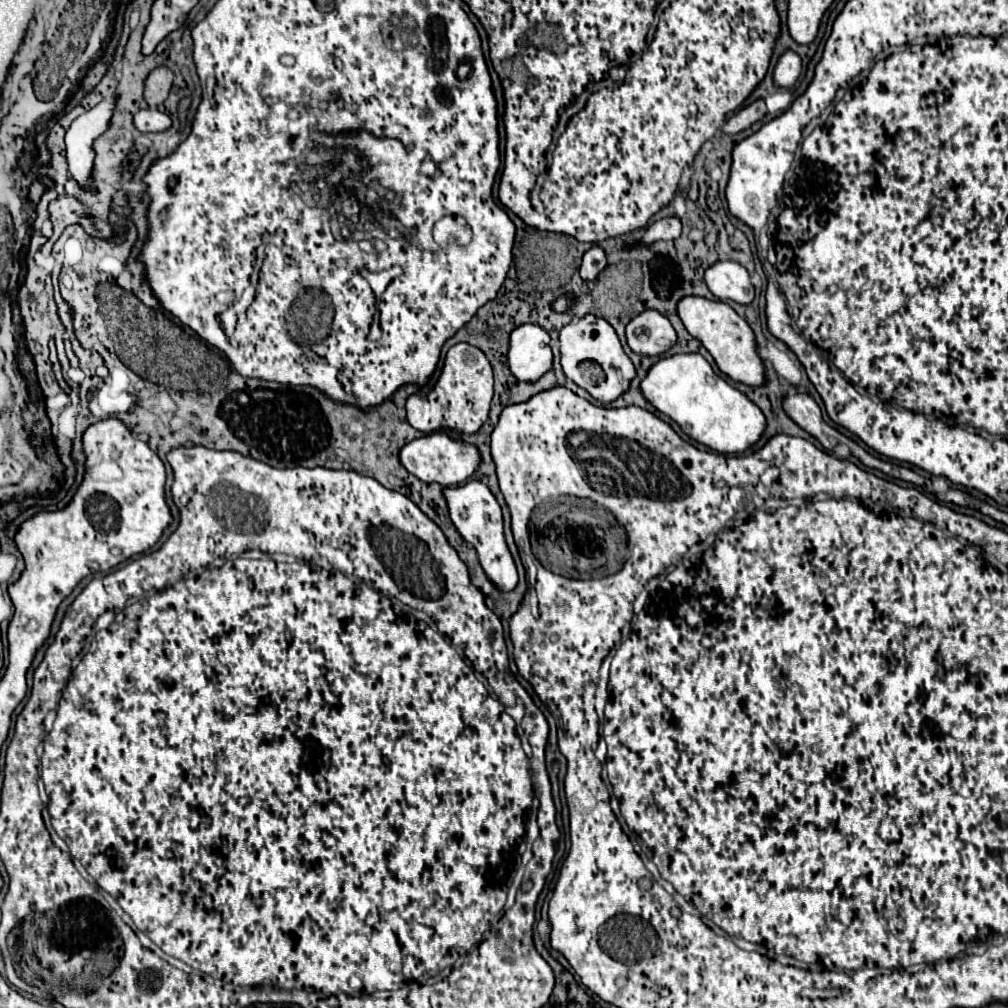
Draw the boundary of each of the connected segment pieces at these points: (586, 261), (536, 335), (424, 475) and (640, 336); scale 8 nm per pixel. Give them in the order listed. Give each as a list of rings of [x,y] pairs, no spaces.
[[[591,247],[585,257],[583,257],[583,263],[581,263],[581,277],[585,281],[593,281],[599,271],[607,265],[607,259],[605,259],[605,251],[601,247]]]
[[[521,325],[511,333],[509,367],[525,383],[539,381],[553,367],[549,333],[539,325]]]
[[[437,431],[407,443],[401,449],[401,463],[409,473],[413,473],[425,483],[439,483],[443,487],[451,487],[451,485],[463,483],[479,469],[481,453],[475,445],[465,443],[461,439],[453,439],[447,431]]]
[[[643,311],[627,325],[627,343],[639,355],[659,357],[677,343],[677,333],[667,317]]]

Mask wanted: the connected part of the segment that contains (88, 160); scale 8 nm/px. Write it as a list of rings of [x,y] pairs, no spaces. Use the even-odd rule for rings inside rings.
[[[117,95],[103,99],[93,109],[79,115],[71,123],[71,127],[65,135],[69,173],[83,191],[93,191],[91,183],[89,183],[89,179],[93,175],[93,159],[95,159],[93,143],[99,135],[103,135],[107,131],[115,103],[117,103]]]

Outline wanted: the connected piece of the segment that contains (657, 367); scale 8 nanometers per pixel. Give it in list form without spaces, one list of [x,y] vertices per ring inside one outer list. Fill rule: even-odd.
[[[683,353],[657,361],[641,381],[641,391],[657,411],[675,419],[691,439],[717,453],[747,451],[761,439],[767,425],[763,411],[721,379],[699,353]]]

